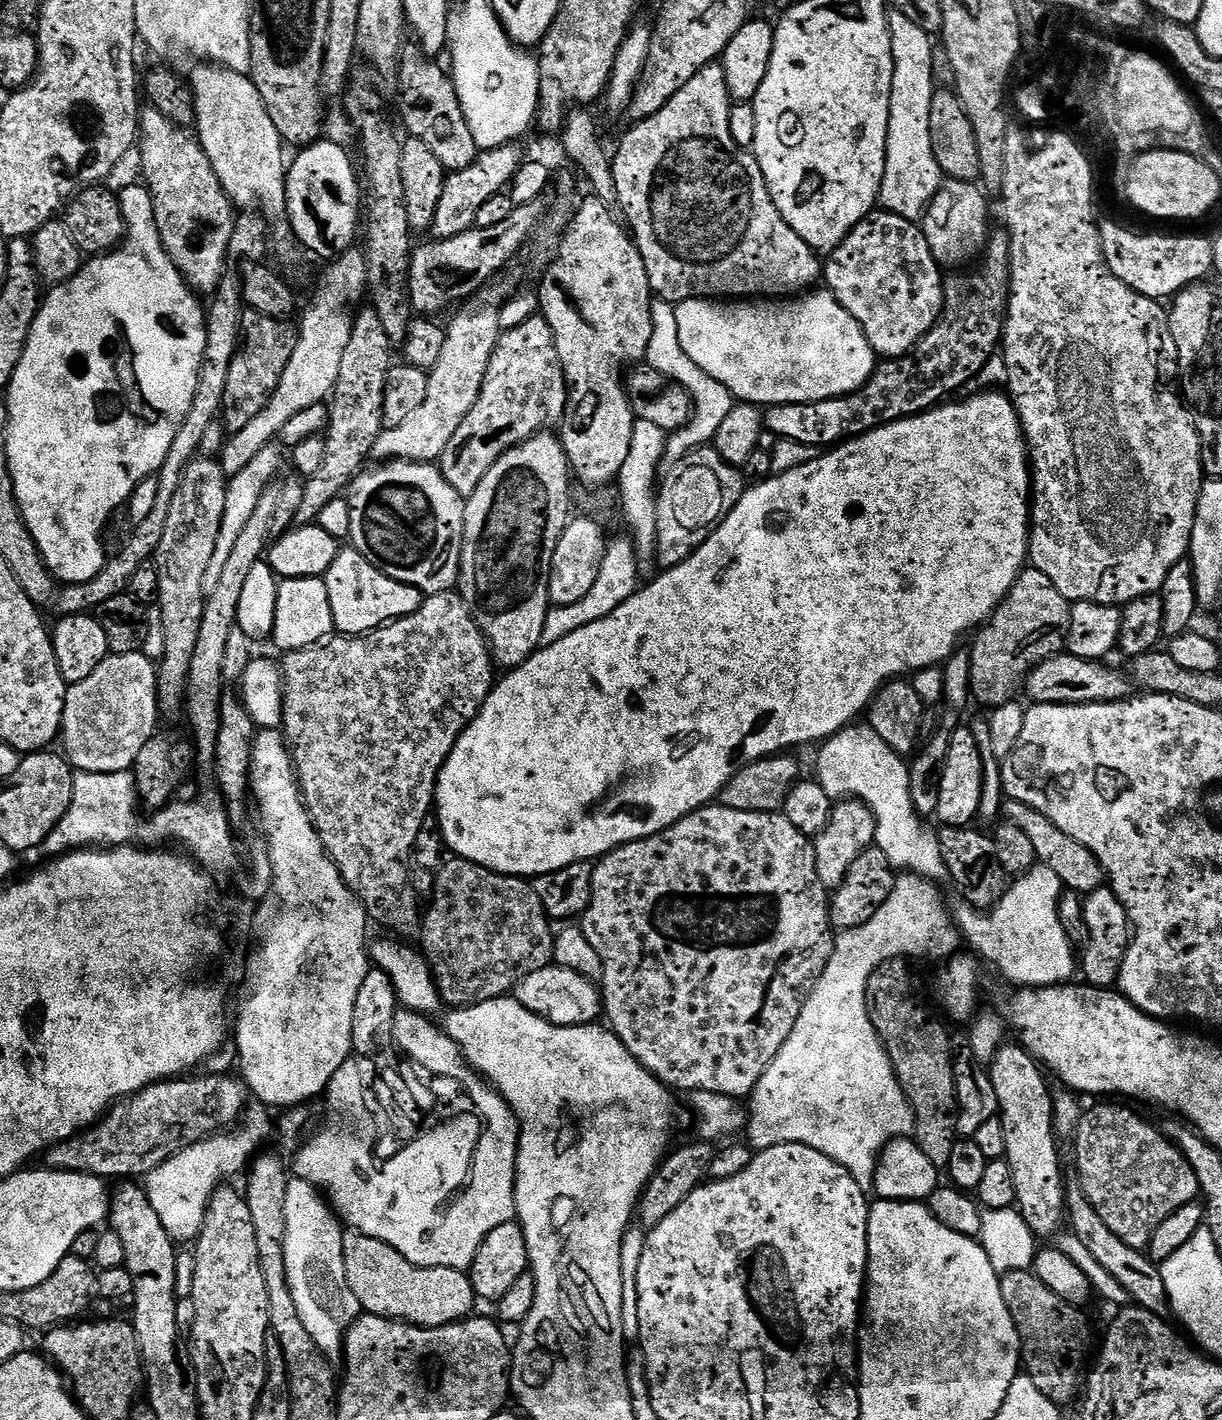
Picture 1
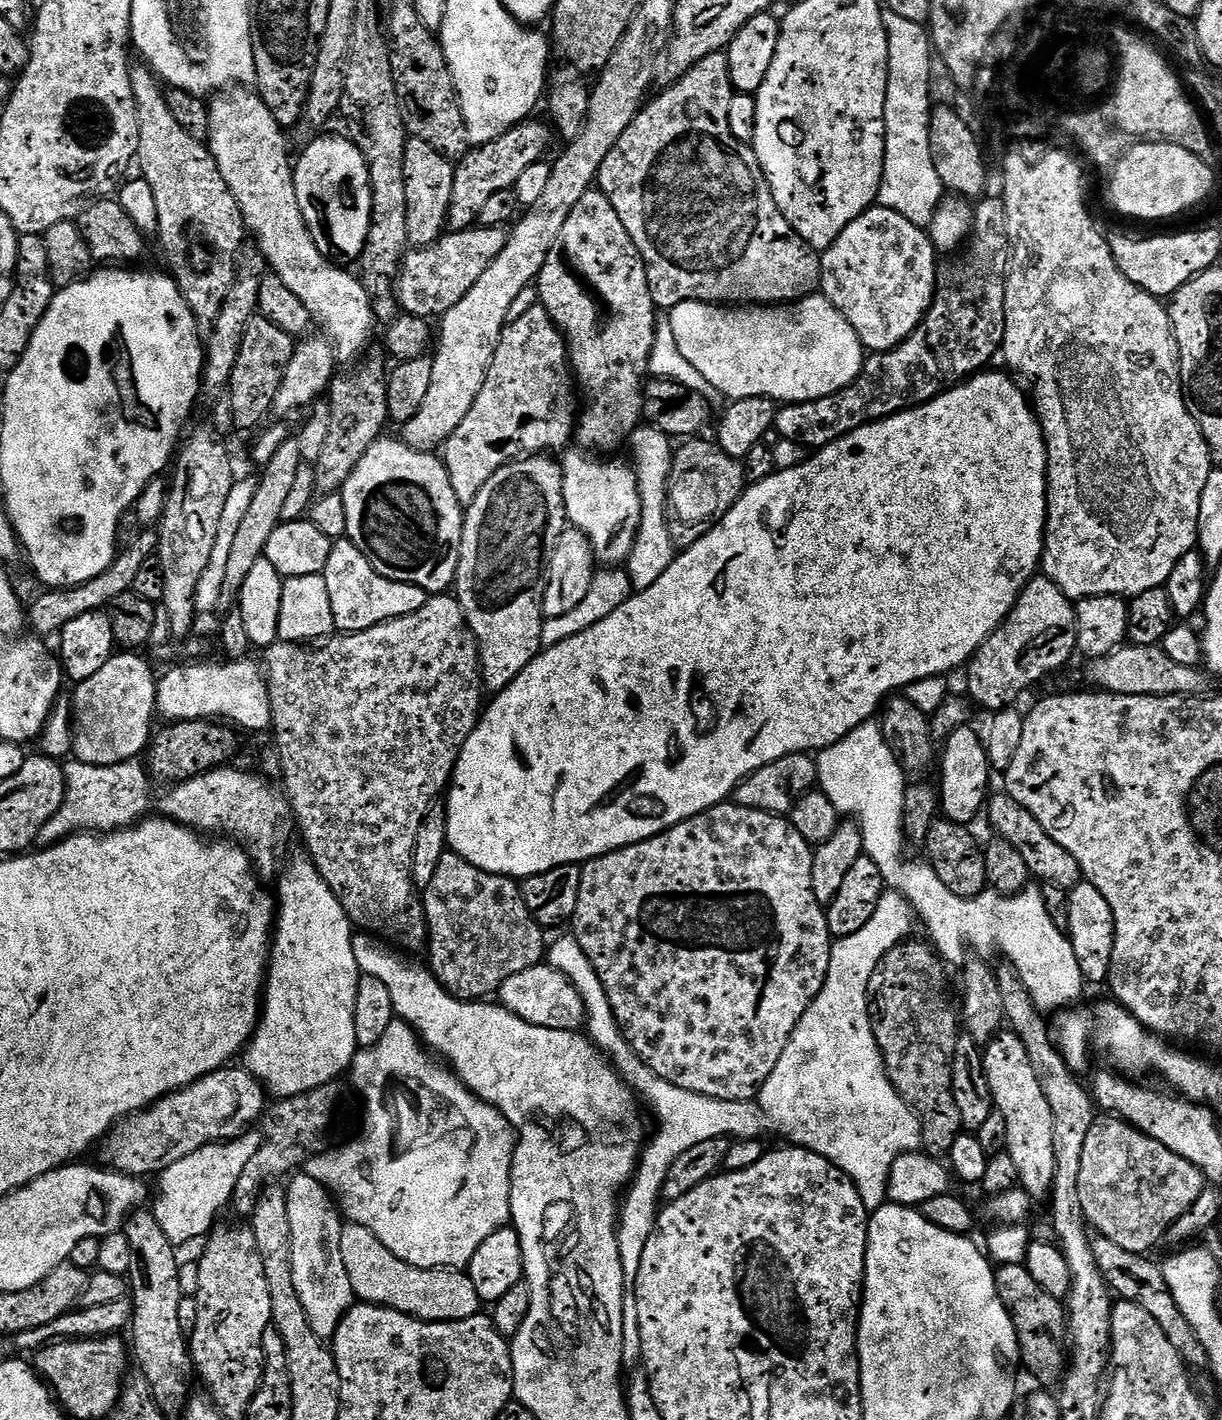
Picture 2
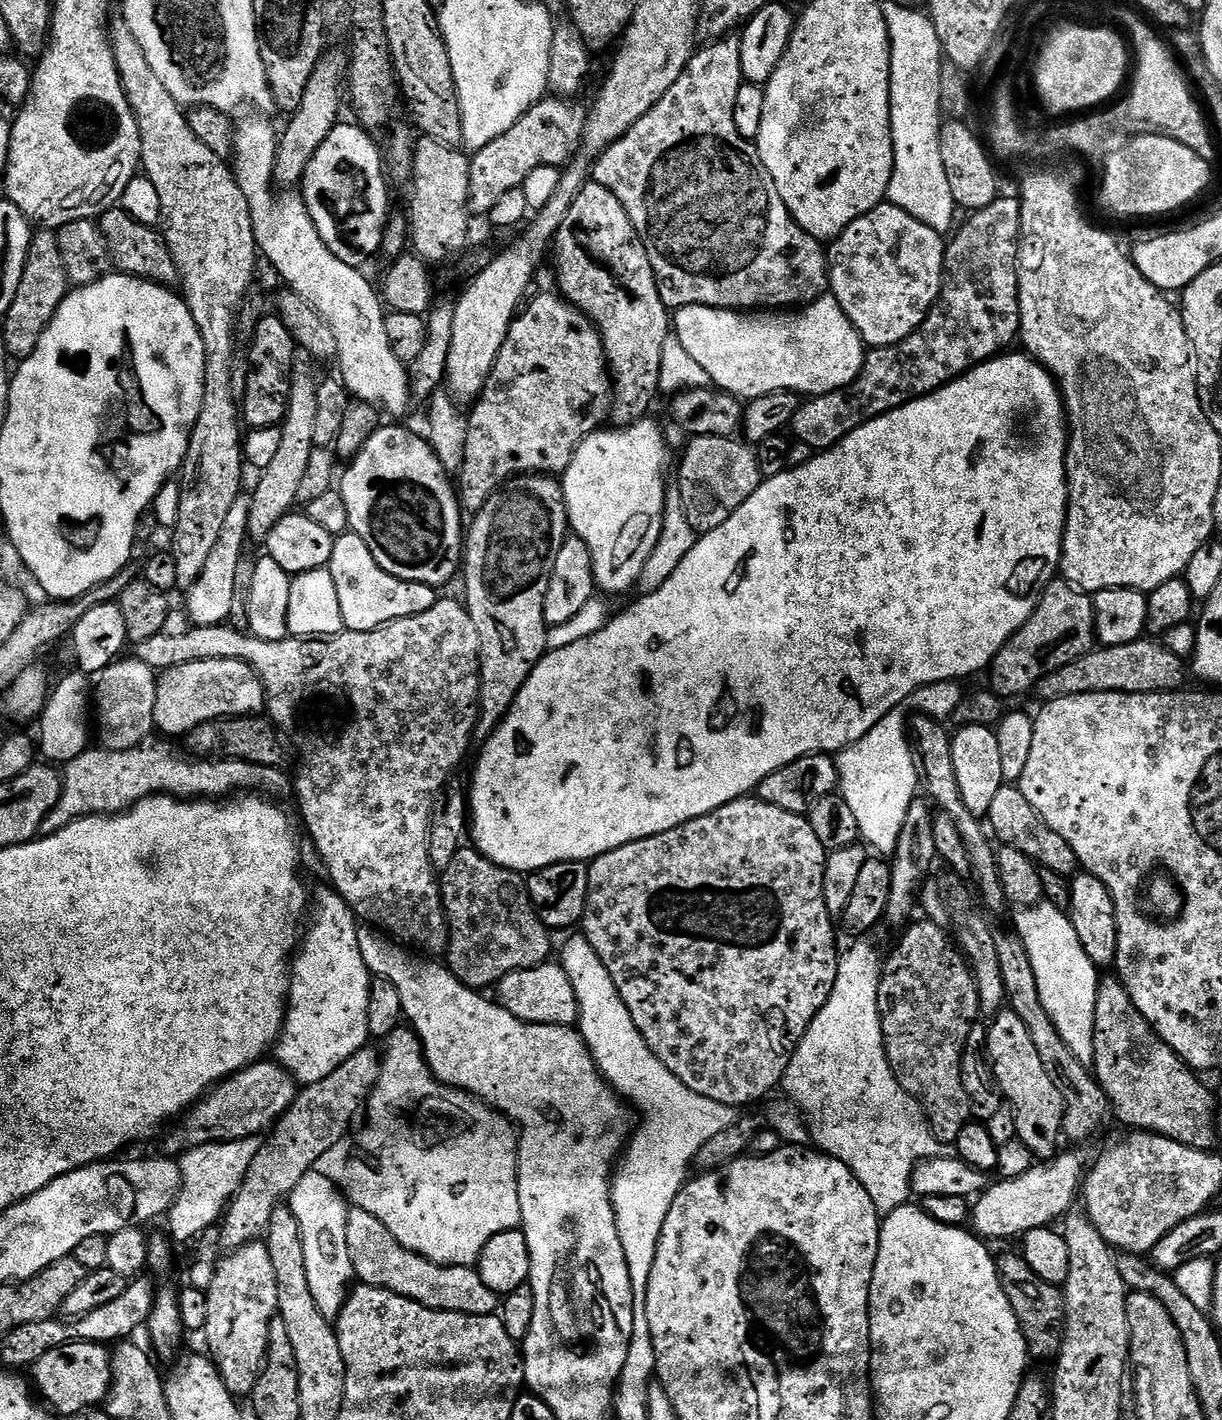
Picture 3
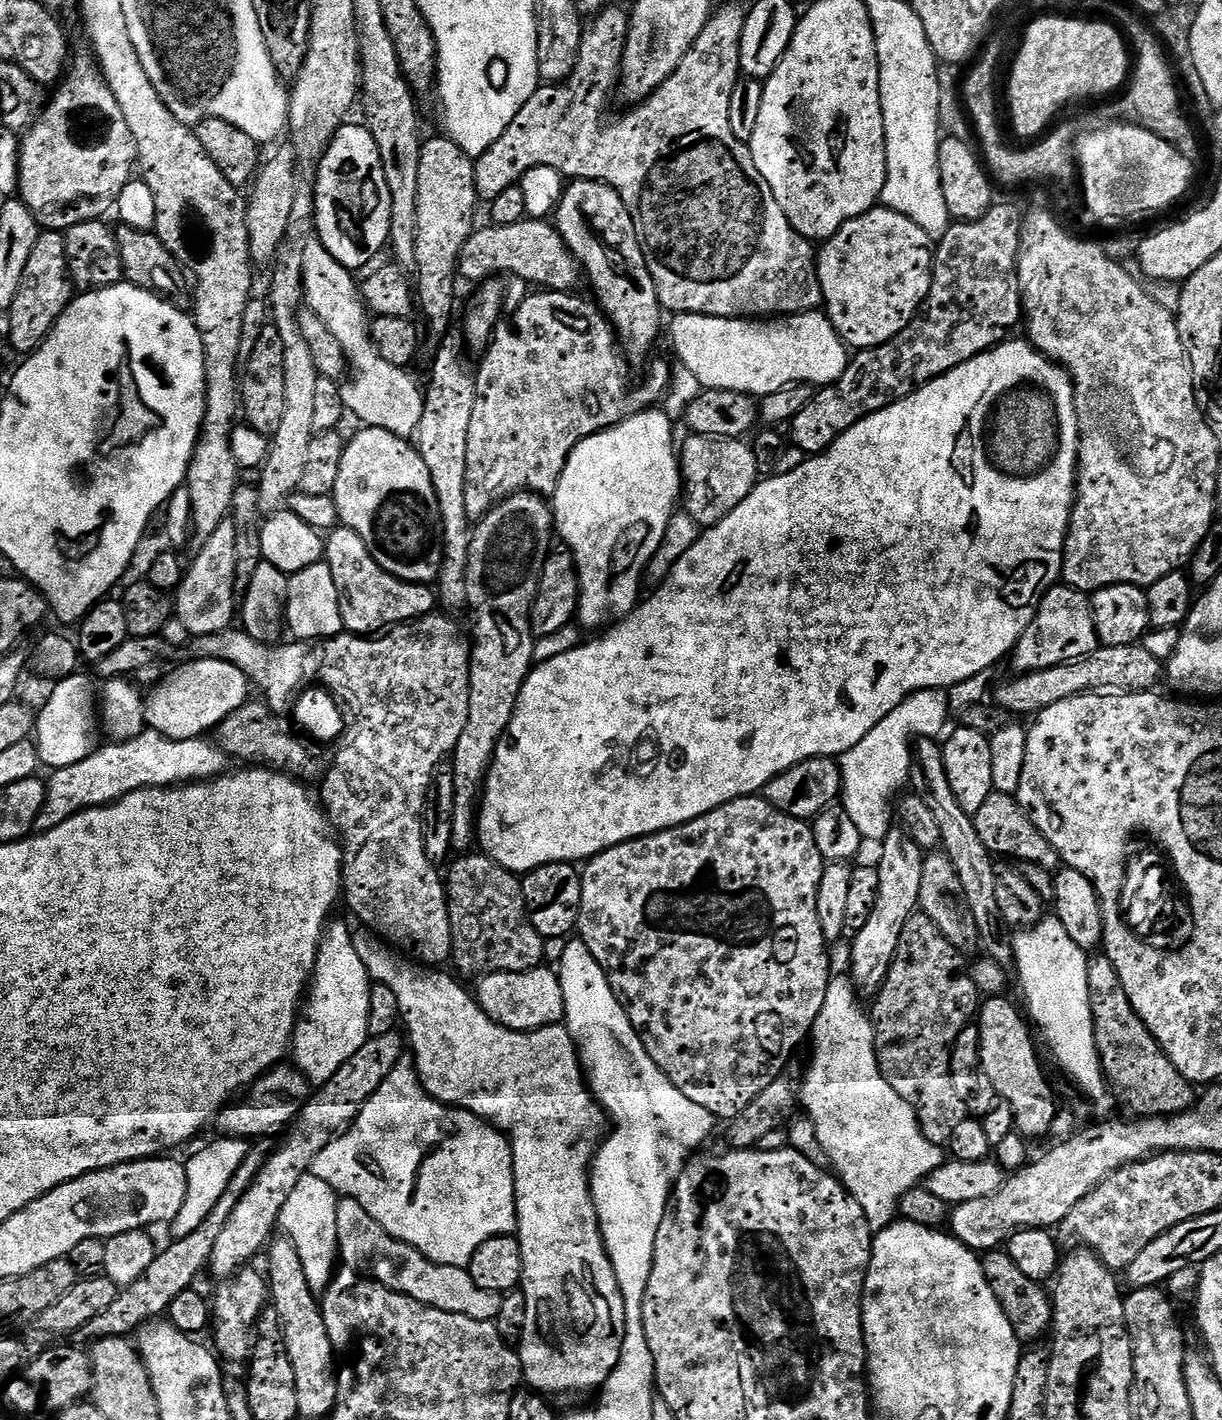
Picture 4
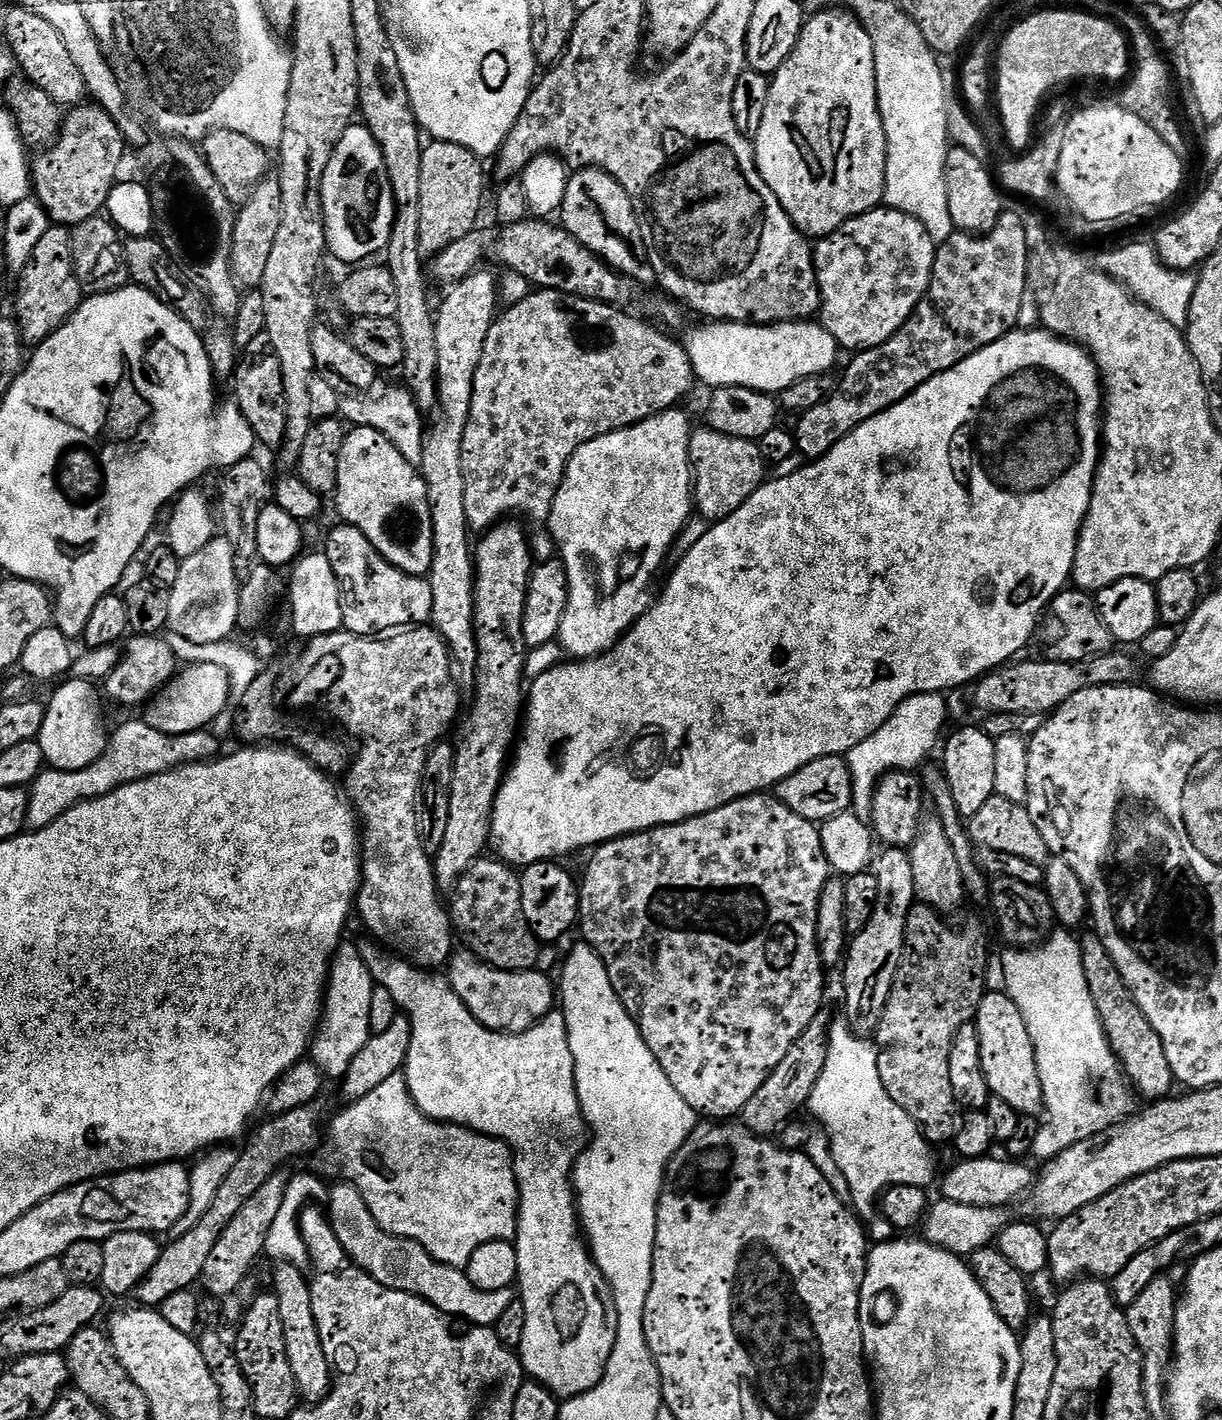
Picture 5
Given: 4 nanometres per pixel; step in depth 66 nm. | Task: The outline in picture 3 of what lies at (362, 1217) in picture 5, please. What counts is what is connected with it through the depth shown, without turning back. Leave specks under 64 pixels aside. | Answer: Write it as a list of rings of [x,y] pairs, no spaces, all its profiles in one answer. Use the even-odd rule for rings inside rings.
[[[352,1210],[352,1213],[347,1213],[346,1216],[346,1227],[345,1227],[345,1236],[344,1242],[346,1245],[346,1255],[347,1259],[350,1261],[350,1268],[353,1272],[356,1271],[356,1276],[363,1282],[365,1285],[373,1286],[373,1287],[381,1287],[385,1290],[389,1290],[391,1292],[396,1293],[397,1295],[405,1296],[408,1299],[412,1299],[417,1303],[424,1305],[426,1308],[433,1308],[435,1304],[439,1304],[440,1311],[442,1312],[460,1312],[466,1316],[491,1316],[493,1313],[497,1311],[498,1308],[498,1297],[496,1293],[491,1292],[486,1286],[482,1286],[482,1278],[478,1278],[478,1274],[476,1273],[475,1267],[472,1266],[449,1266],[446,1264],[433,1264],[431,1261],[421,1258],[419,1255],[413,1254],[407,1247],[397,1243],[395,1239],[392,1239],[381,1227],[375,1226],[376,1228],[372,1228],[372,1224],[374,1225],[374,1218],[368,1212],[362,1212],[359,1210]]]

